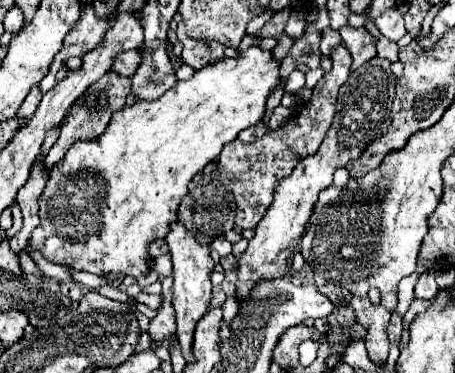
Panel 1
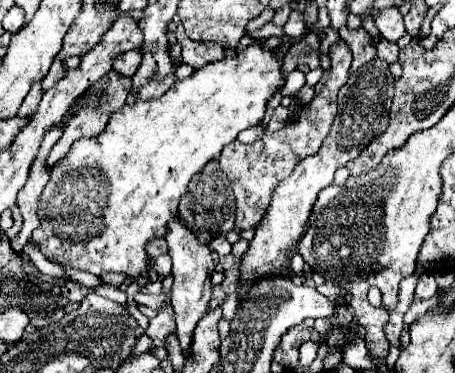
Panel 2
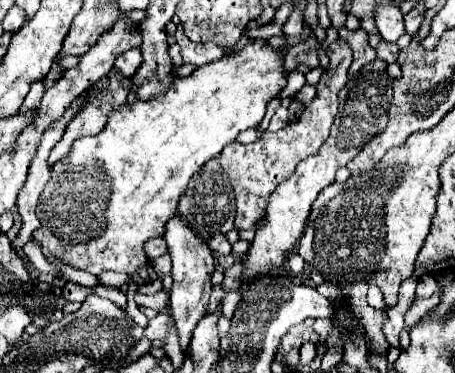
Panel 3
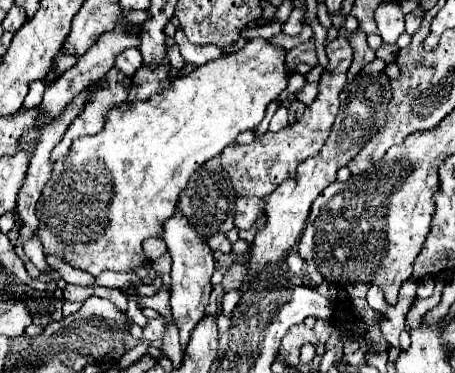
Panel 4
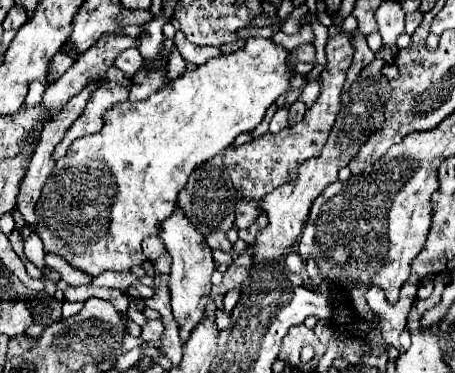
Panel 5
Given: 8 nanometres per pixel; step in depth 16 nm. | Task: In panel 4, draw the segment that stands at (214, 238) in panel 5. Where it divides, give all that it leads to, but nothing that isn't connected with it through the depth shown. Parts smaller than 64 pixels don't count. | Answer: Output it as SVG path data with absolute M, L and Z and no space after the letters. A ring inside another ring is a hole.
M216 232L216 234L208 236L206 242L208 242L208 246L210 246L212 250L220 250L220 252L224 252L224 254L228 254L228 252L232 250L232 244L228 242L228 238L226 238L224 232Z

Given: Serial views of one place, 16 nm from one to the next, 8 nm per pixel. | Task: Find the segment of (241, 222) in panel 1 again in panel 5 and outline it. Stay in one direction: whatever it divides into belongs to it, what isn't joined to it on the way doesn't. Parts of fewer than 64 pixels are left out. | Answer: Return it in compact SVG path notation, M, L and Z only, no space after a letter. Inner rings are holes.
M340 32L336 36L332 36L326 44L326 66L320 74L322 78L322 88L320 88L320 96L318 100L312 104L312 108L306 110L304 120L292 128L284 128L278 134L264 134L248 144L242 144L238 148L226 148L224 152L224 164L230 172L232 184L238 192L242 192L242 200L236 206L236 224L238 228L248 228L260 210L260 198L272 190L276 190L278 186L282 186L288 180L294 180L298 176L298 168L314 158L320 156L326 138L332 130L332 124L336 120L336 114L340 110L340 92L346 80L346 70L352 64L352 56L354 56L354 46L352 46L352 36L348 32Z

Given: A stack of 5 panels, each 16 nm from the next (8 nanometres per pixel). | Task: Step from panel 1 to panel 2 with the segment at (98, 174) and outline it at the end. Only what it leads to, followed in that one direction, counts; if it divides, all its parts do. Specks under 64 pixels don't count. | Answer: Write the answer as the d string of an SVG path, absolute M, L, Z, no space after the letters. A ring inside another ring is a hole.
M256 40L236 56L224 56L218 62L194 70L190 78L176 80L176 84L160 98L134 102L132 106L124 104L120 112L110 116L106 130L100 136L94 136L92 140L76 140L68 156L52 166L50 180L38 202L40 226L32 232L32 242L40 246L46 258L96 276L102 272L140 276L140 272L150 266L144 248L146 242L166 234L166 224L176 218L178 202L186 192L190 178L200 172L206 162L218 158L222 148L234 142L242 130L258 126L264 118L268 100L284 84L282 58L276 50L264 48L262 40Z

